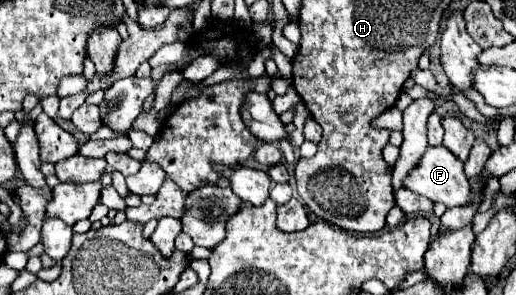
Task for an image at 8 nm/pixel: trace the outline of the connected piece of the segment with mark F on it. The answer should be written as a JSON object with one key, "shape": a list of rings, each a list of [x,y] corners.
{"shape":[[[443,145],[437,147],[427,147],[427,151],[421,155],[421,161],[411,169],[409,177],[405,177],[405,187],[411,189],[417,195],[423,195],[427,199],[435,201],[443,201],[449,209],[457,207],[457,205],[467,205],[471,201],[471,189],[469,189],[469,181],[463,173],[463,163]]]}

